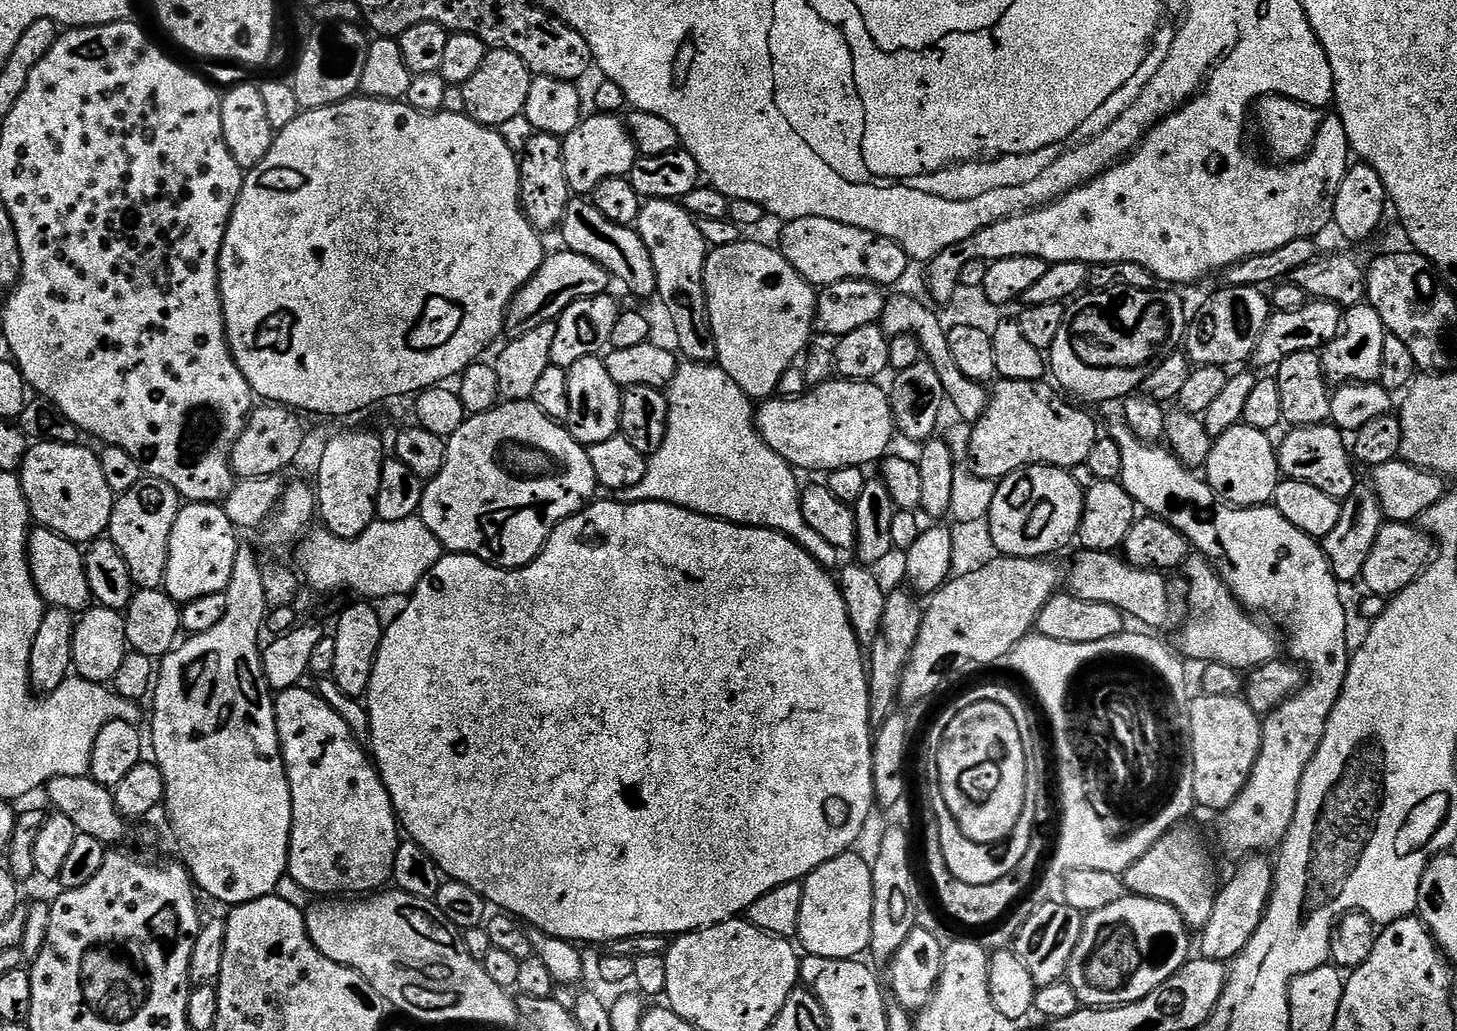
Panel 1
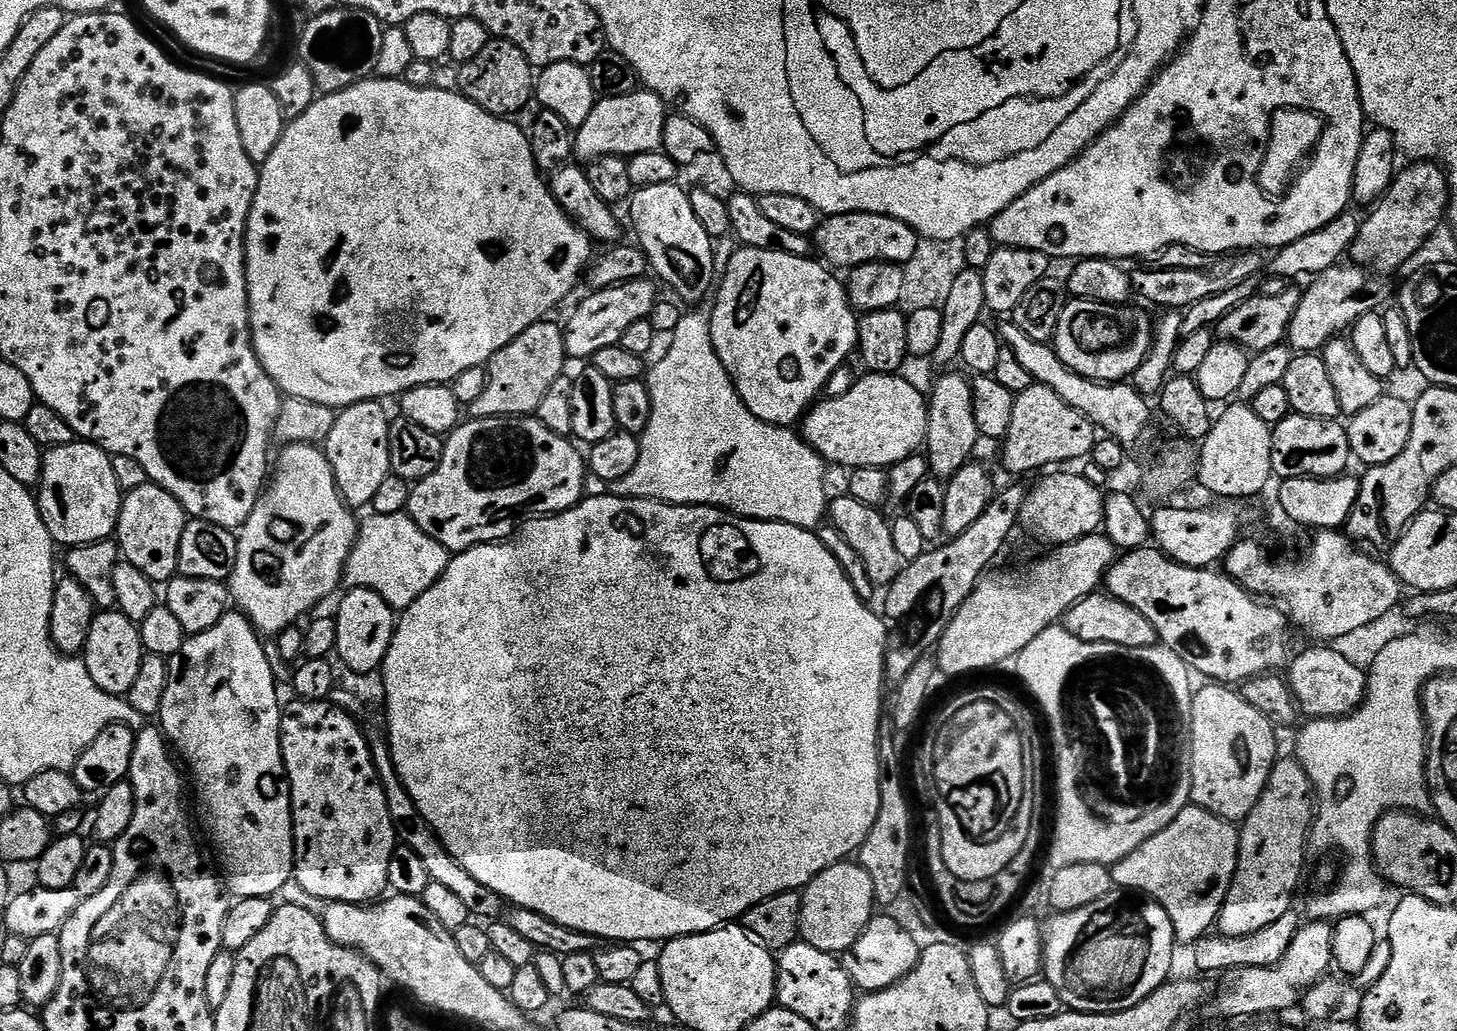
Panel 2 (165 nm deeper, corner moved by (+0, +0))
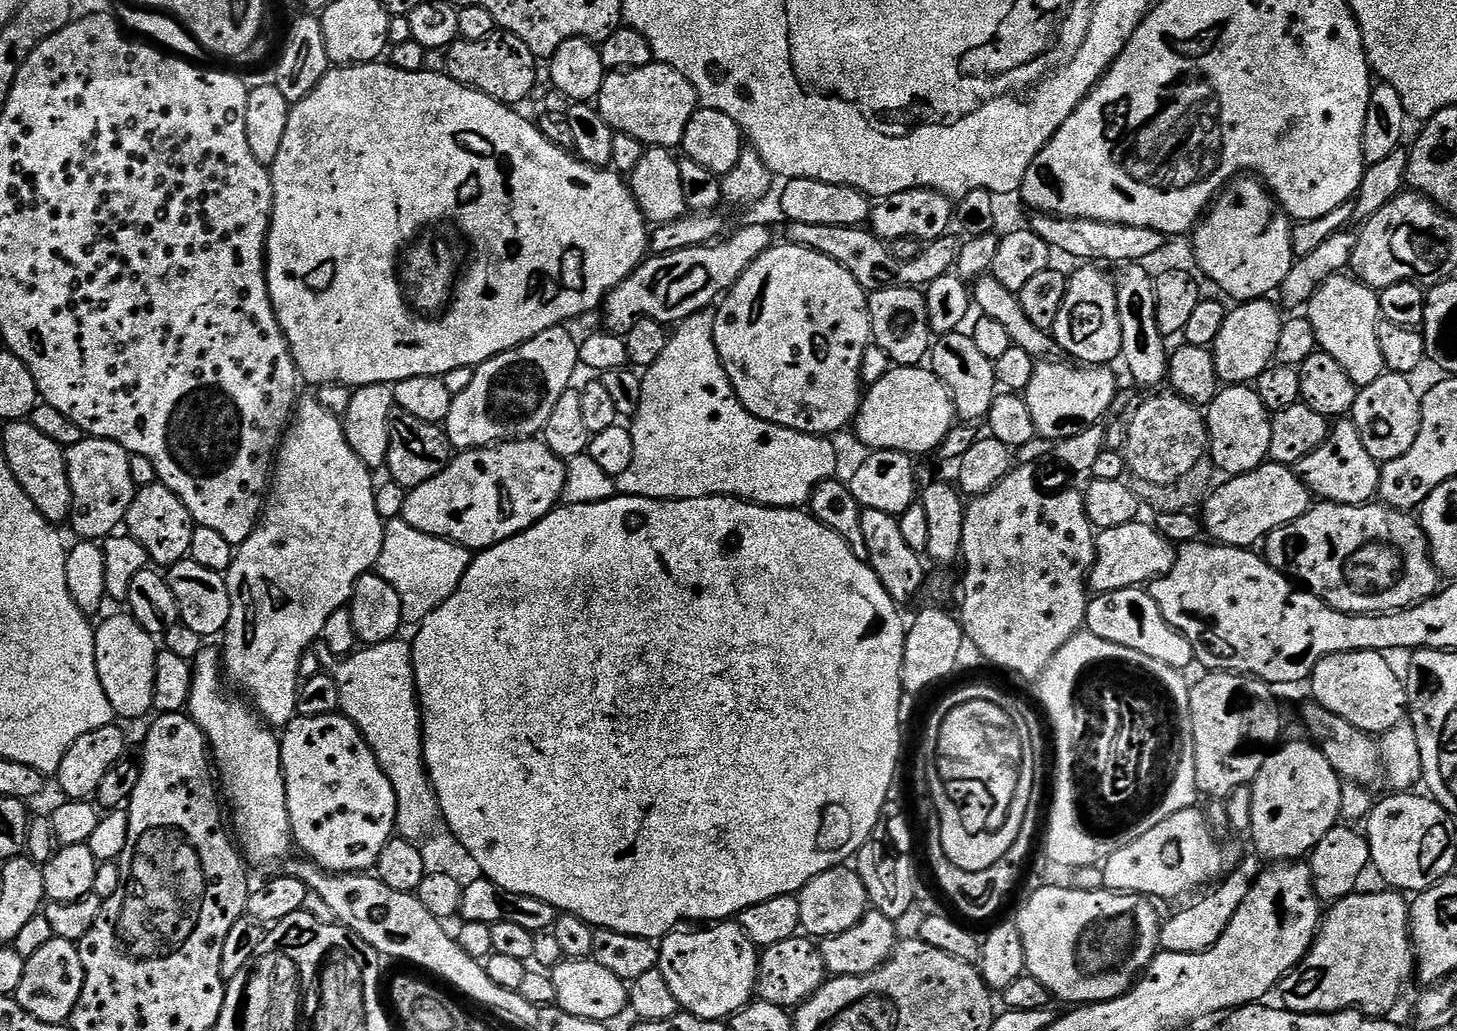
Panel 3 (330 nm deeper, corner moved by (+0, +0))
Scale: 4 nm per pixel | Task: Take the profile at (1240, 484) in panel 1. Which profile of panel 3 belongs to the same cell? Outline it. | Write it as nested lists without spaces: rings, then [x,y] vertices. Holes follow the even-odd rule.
[[[1242,384],[1221,387],[1206,408],[1210,457],[1228,478],[1254,470],[1269,459],[1273,417],[1255,387]]]

